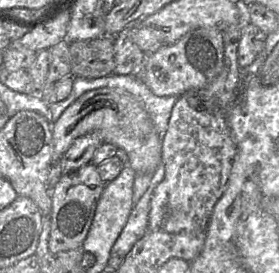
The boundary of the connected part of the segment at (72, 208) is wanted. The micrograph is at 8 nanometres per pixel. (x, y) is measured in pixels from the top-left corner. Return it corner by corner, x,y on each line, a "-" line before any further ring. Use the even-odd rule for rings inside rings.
92,163
73,173
62,175
54,190
50,193
52,209
49,250
53,255
62,251
82,248
104,186
97,167

